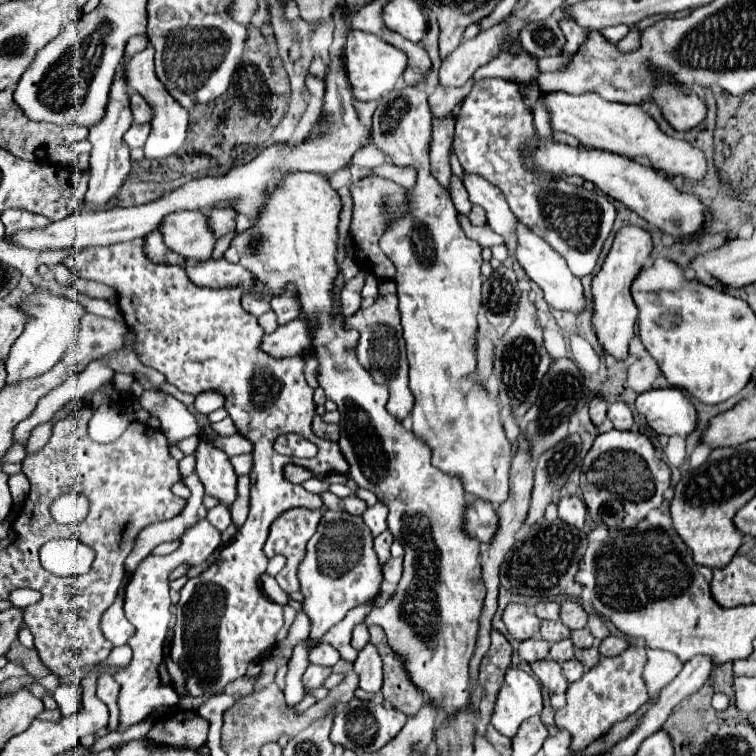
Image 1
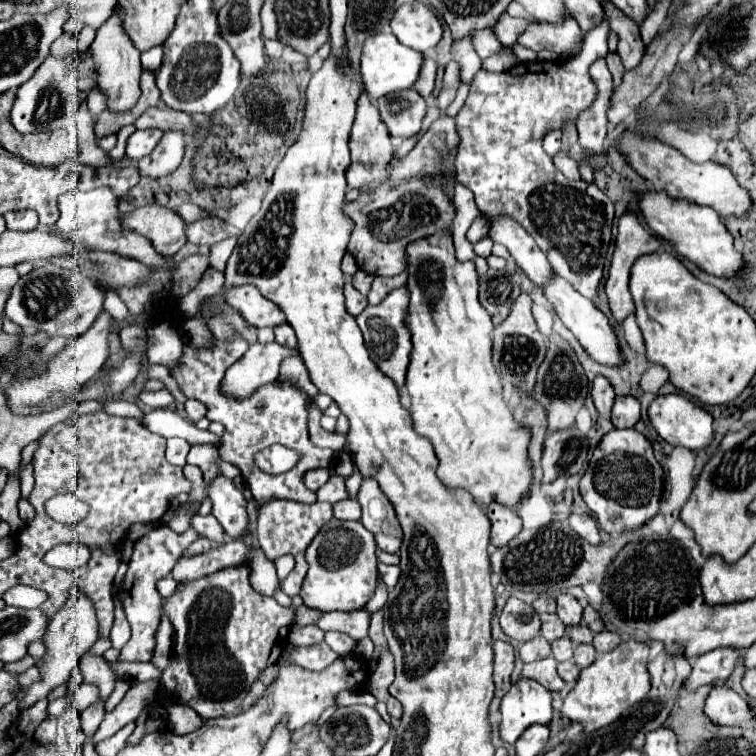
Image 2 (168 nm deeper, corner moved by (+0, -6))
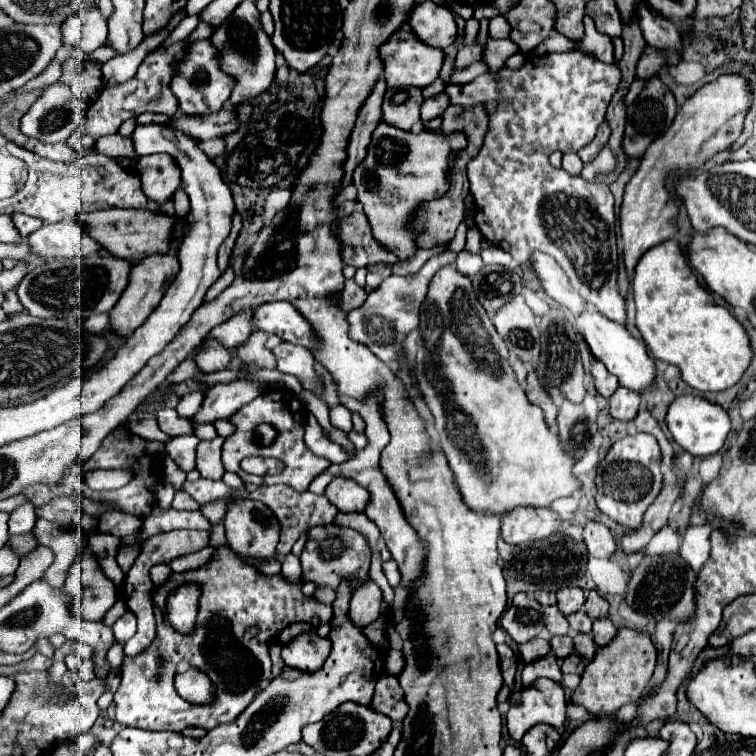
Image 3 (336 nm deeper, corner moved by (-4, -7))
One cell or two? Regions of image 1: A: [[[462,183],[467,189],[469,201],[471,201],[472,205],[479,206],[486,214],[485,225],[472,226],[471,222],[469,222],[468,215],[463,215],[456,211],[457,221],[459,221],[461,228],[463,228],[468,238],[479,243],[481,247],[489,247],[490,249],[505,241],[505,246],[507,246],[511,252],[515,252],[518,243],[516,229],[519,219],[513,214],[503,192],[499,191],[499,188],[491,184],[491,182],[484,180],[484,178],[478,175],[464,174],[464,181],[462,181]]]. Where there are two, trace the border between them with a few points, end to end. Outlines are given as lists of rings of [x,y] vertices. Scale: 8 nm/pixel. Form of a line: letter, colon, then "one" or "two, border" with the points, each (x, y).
A: two, border (486, 222), (495, 231), (504, 240)

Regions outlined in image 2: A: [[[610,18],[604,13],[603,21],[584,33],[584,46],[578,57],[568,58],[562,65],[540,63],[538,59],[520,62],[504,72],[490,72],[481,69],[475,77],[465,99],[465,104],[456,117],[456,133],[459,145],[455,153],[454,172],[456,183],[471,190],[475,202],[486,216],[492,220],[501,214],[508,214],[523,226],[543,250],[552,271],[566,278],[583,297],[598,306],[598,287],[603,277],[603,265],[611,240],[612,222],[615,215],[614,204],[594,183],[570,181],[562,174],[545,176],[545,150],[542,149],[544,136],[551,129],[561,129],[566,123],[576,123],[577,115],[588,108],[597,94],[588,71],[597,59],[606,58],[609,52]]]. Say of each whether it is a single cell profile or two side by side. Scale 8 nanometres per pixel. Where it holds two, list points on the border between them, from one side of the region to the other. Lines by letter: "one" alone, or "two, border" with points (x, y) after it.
A: one

